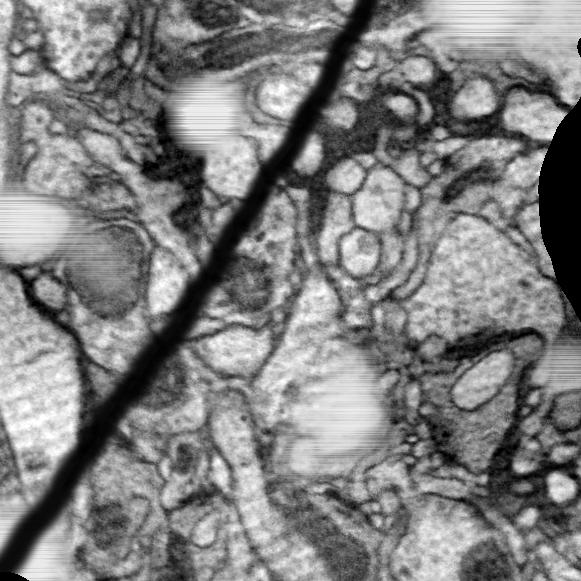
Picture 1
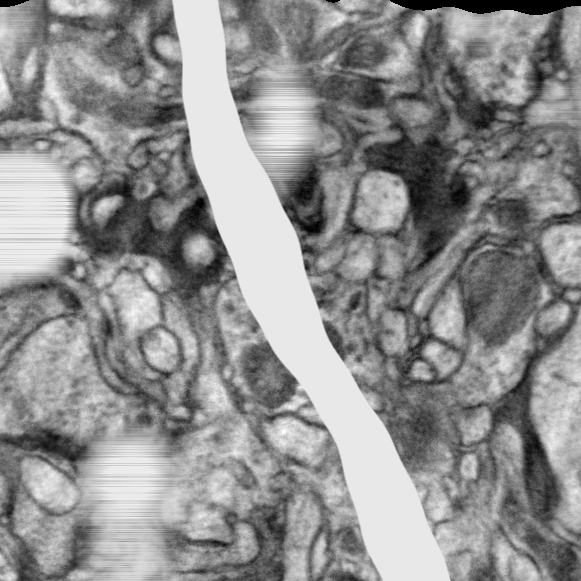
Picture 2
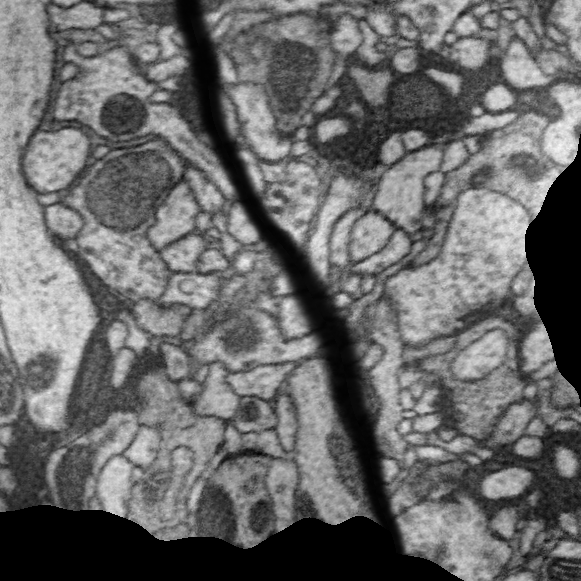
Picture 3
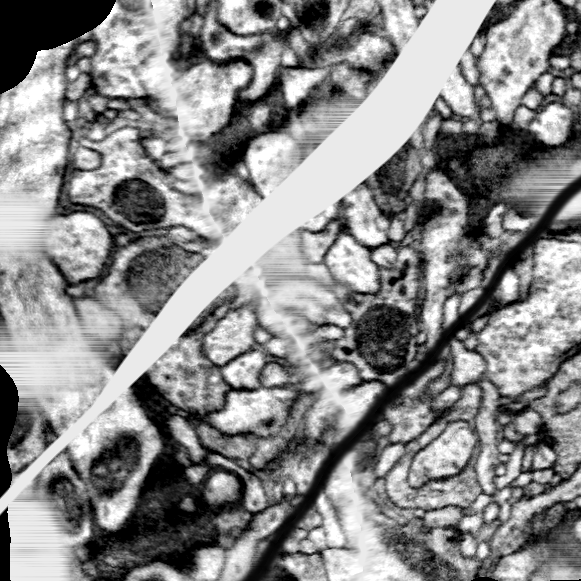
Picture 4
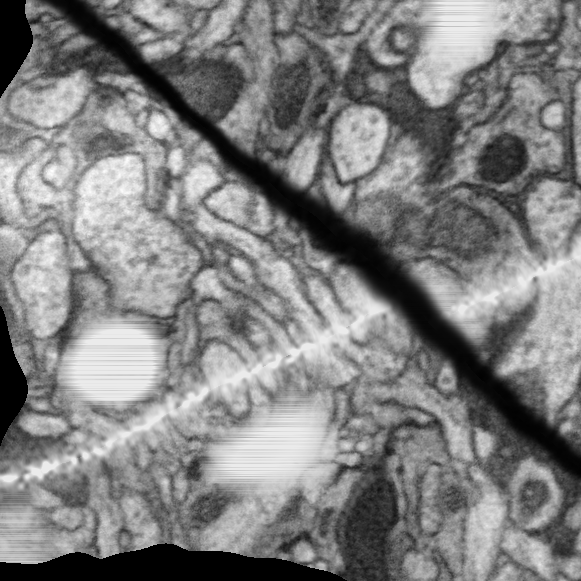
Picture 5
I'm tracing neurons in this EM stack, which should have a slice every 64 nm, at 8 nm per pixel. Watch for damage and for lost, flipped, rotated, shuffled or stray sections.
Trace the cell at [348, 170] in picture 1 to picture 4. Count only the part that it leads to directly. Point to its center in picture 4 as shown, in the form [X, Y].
[493, 224]

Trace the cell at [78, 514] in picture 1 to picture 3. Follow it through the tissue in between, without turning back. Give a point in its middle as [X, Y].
[144, 450]

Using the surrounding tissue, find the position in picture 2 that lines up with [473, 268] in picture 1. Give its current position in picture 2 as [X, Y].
[55, 370]

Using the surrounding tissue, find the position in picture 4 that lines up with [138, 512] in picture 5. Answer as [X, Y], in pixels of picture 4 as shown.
[508, 576]

